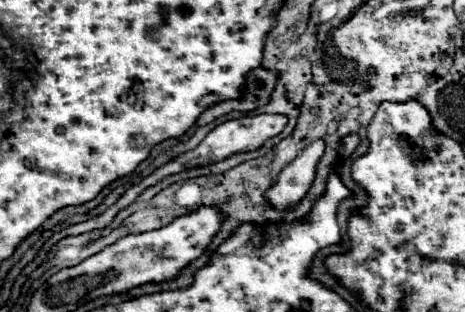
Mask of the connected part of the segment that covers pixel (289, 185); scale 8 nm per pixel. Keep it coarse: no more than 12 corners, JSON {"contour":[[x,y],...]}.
{"contour":[[310,143],[264,193],[284,211],[304,199],[326,143]]}

